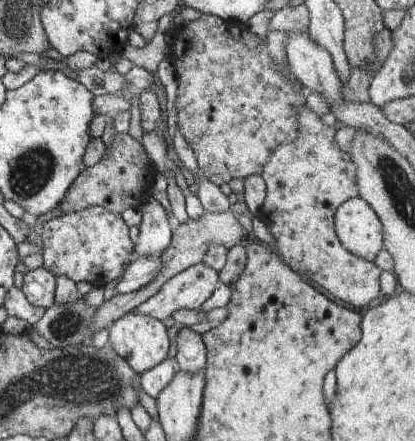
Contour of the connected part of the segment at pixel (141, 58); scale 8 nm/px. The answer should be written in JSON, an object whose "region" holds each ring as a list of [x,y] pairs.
{"region":[[[154,28],[154,35],[141,49],[133,48],[129,44],[123,45],[121,56],[129,59],[133,66],[143,68],[150,74],[155,74],[158,64],[164,59],[168,45],[165,43],[164,33]]]}

